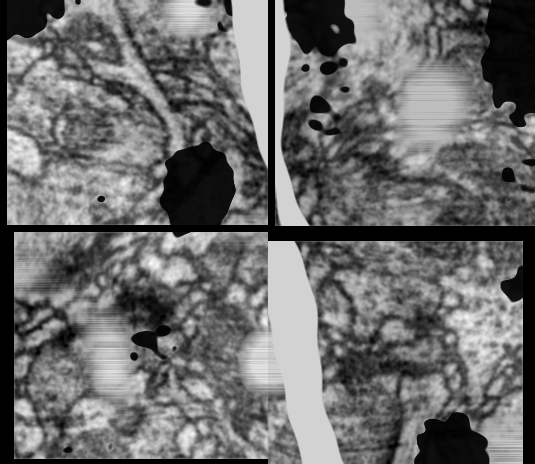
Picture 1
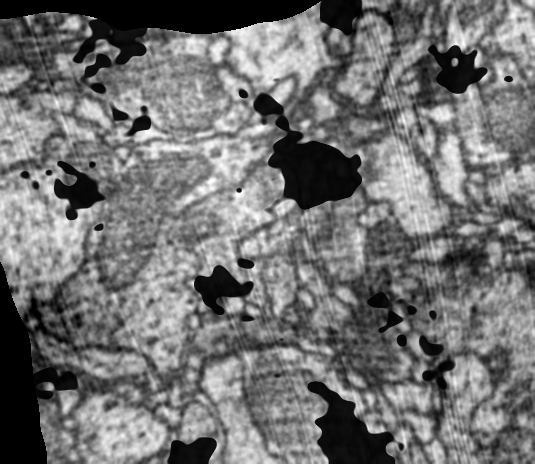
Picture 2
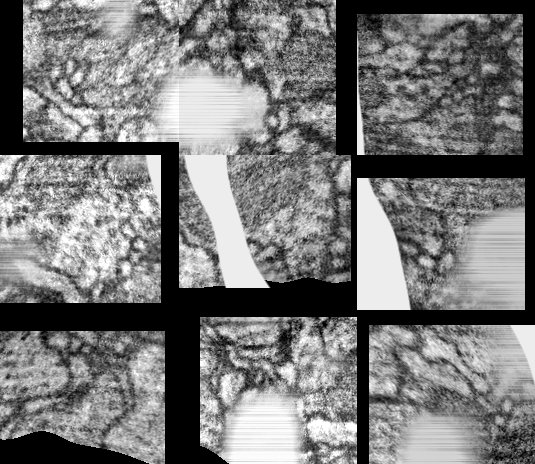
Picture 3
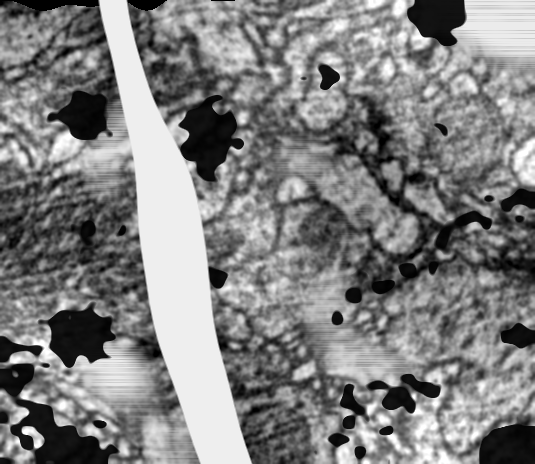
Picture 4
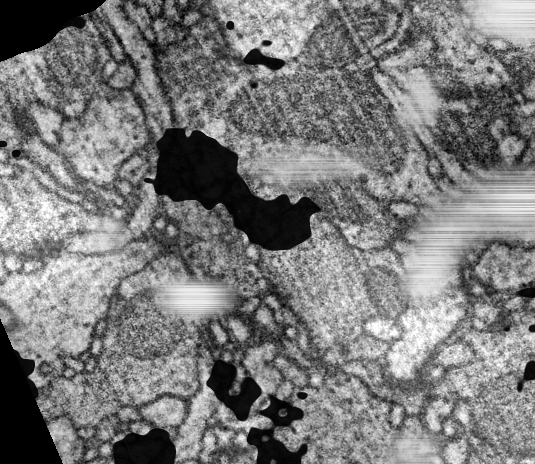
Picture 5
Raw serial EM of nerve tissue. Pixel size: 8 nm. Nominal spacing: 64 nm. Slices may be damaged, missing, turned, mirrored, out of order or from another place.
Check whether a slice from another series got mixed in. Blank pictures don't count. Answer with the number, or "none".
none

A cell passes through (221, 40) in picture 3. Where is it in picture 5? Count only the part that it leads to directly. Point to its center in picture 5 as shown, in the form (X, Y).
(488, 315)

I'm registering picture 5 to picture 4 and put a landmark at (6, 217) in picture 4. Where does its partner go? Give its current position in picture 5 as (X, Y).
(330, 49)

